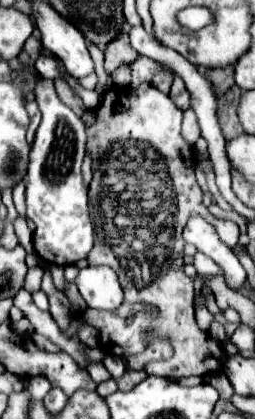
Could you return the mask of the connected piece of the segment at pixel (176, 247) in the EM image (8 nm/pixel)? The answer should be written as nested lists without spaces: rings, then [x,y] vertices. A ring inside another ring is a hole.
[[[142,83],[138,85],[132,93],[126,87],[112,87],[104,93],[104,101],[100,103],[100,107],[96,107],[94,111],[94,123],[86,127],[86,153],[90,153],[92,157],[92,183],[90,183],[90,217],[92,217],[92,225],[94,225],[94,247],[88,253],[88,263],[90,265],[108,265],[116,271],[116,275],[120,277],[122,289],[124,289],[124,303],[120,309],[116,311],[94,311],[94,309],[86,309],[84,317],[88,321],[88,325],[96,327],[100,333],[100,349],[106,355],[116,355],[116,357],[128,357],[128,355],[136,355],[142,351],[142,341],[146,337],[166,337],[172,341],[174,347],[174,355],[169,360],[160,360],[160,362],[151,362],[146,365],[146,373],[148,375],[160,375],[166,379],[172,377],[190,377],[190,375],[206,375],[210,371],[218,371],[224,367],[226,361],[226,353],[220,347],[220,343],[210,337],[208,333],[204,333],[194,319],[194,281],[190,277],[184,275],[182,267],[182,229],[186,225],[186,221],[196,213],[202,215],[206,219],[212,219],[212,225],[216,225],[216,233],[222,235],[222,241],[228,241],[230,247],[234,247],[238,243],[238,227],[234,221],[224,221],[224,219],[216,219],[210,215],[208,209],[200,209],[194,207],[196,203],[196,195],[194,195],[194,187],[196,187],[196,179],[194,179],[194,165],[196,165],[196,157],[194,157],[194,147],[190,143],[184,141],[182,133],[180,133],[180,125],[182,125],[182,111],[172,103],[172,99],[168,95],[164,95],[162,91],[158,91],[154,85],[150,83]],[[134,303],[148,303],[154,305],[158,309],[158,317],[146,317],[144,311],[138,311],[136,315],[132,315],[132,321],[126,323],[126,319],[130,317],[130,307]],[[110,343],[118,345],[120,349],[110,349]]]

